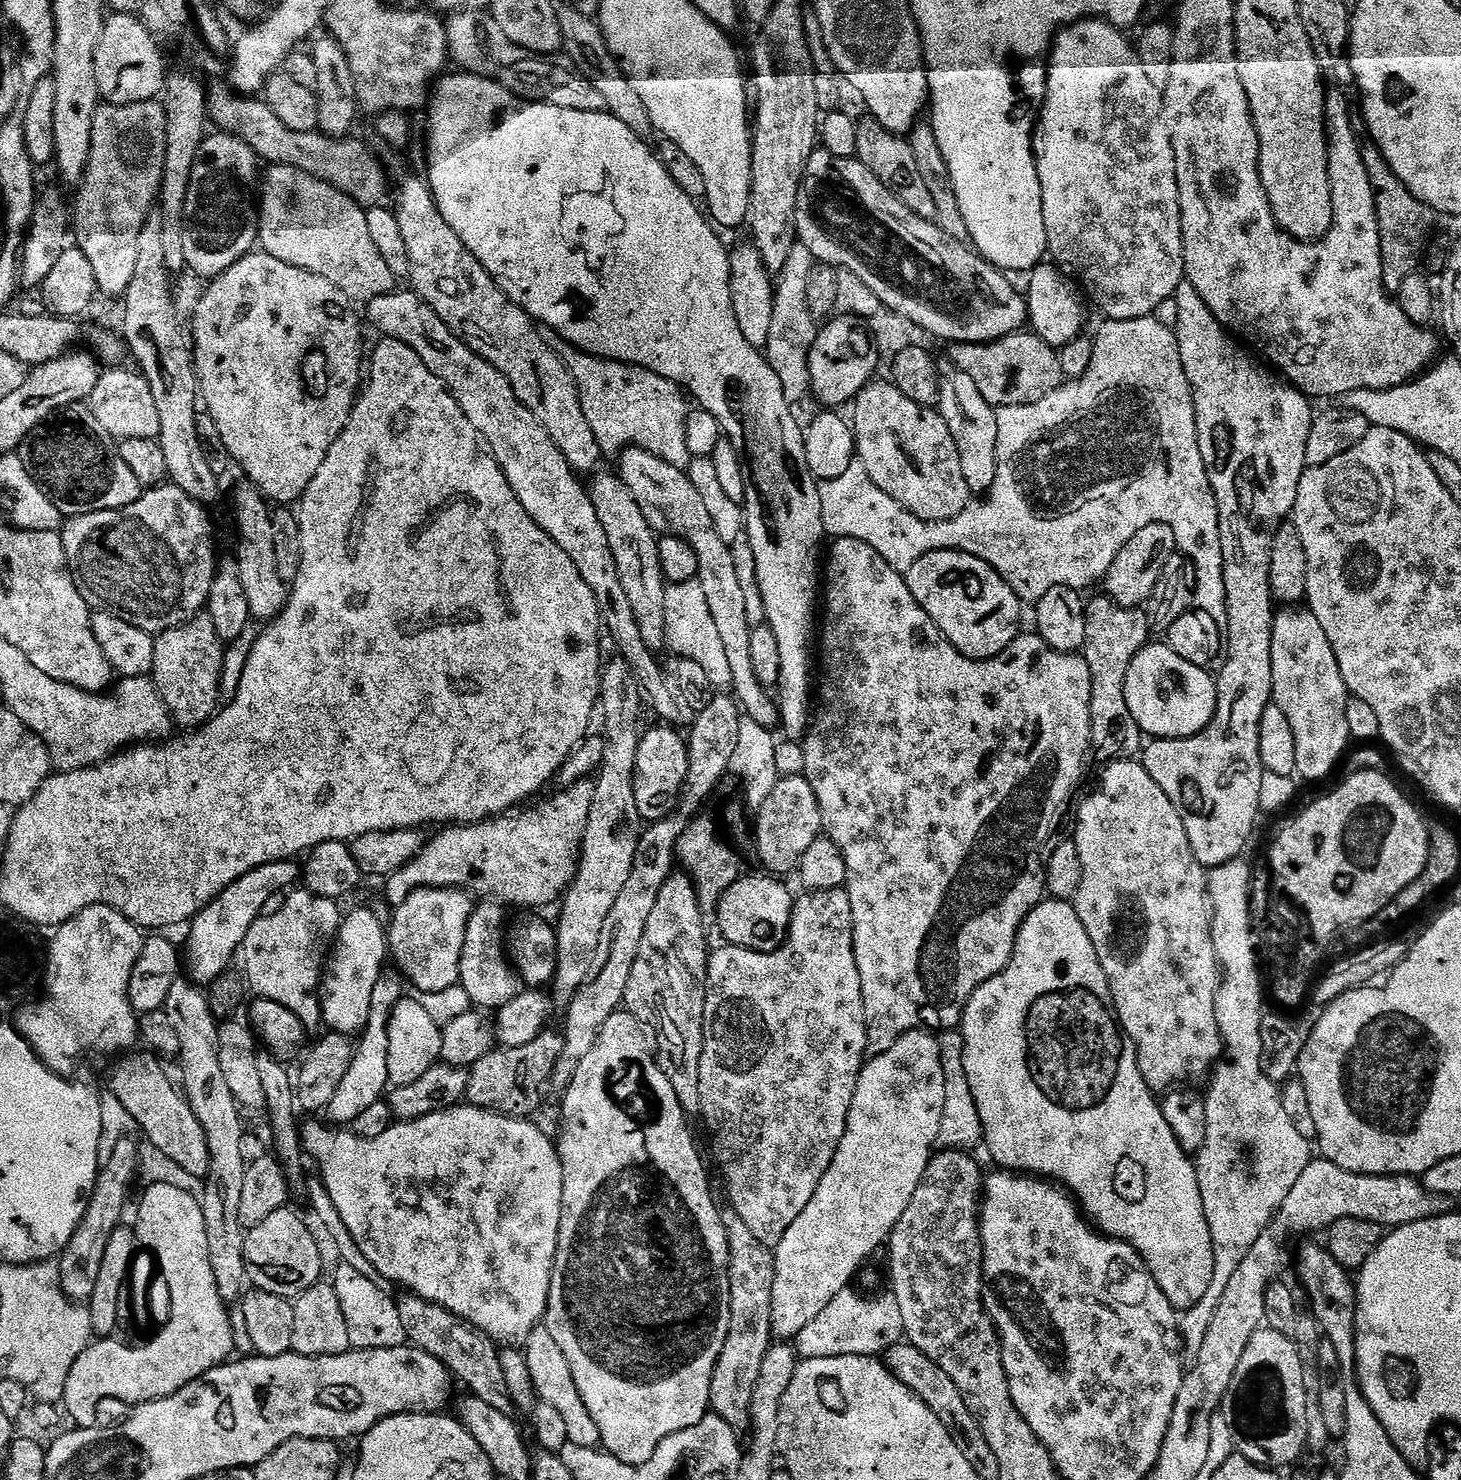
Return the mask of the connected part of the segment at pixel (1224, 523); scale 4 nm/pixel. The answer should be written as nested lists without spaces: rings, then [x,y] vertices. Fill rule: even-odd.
[[[1180,284],[1175,298],[1178,302],[1178,322],[1174,329],[1176,341],[1186,378],[1192,387],[1202,462],[1206,462],[1220,515],[1228,627],[1226,655],[1219,665],[1220,676],[1218,672],[1215,677],[1216,713],[1212,721],[1196,736],[1181,740],[1153,739],[1149,743],[1152,745],[1143,749],[1142,763],[1150,778],[1166,790],[1180,809],[1180,817],[1198,862],[1211,870],[1237,859],[1243,853],[1240,851],[1247,846],[1256,828],[1256,816],[1261,815],[1260,795],[1265,770],[1258,750],[1258,726],[1262,722],[1262,714],[1272,703],[1274,597],[1270,586],[1270,554],[1276,531],[1291,517],[1292,509],[1296,507],[1298,486],[1306,467],[1306,438],[1310,438],[1314,411],[1308,405],[1311,404],[1309,397],[1299,388],[1285,382],[1259,359],[1251,360],[1246,353],[1240,352],[1241,345],[1218,322],[1218,318],[1214,318],[1210,306],[1202,302],[1202,294],[1198,294],[1192,284]]]

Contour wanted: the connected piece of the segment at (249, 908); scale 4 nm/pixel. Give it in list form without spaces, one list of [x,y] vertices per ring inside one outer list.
[[[295,859],[275,860],[242,874],[242,878],[226,886],[226,890],[218,893],[197,916],[192,917],[187,929],[186,972],[197,985],[211,985],[212,981],[225,975],[233,967],[232,959],[235,956],[237,959],[238,953],[243,949],[246,934],[250,934],[250,926],[254,926],[257,918],[262,916],[266,902],[274,894],[287,893],[293,886],[301,883],[302,868],[296,863]]]

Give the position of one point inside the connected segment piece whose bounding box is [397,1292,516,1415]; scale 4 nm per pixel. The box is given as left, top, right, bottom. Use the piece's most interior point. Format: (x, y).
(473, 1358)

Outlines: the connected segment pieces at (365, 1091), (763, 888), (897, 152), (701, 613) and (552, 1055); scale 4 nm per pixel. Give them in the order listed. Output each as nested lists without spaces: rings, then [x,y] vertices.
[[[388,966],[381,971],[378,982],[374,986],[374,998],[372,999],[372,1013],[368,1019],[368,1026],[364,1029],[355,1045],[356,1056],[350,1062],[350,1070],[345,1080],[338,1085],[338,1091],[330,1106],[326,1110],[326,1116],[333,1125],[352,1126],[360,1114],[365,1113],[370,1106],[385,1099],[389,1091],[388,1083],[388,1059],[390,1058],[390,1038],[388,1037],[388,1020],[392,1017],[394,1006],[399,1000],[405,999],[406,981],[395,967]]]
[[[772,874],[764,876],[741,875],[739,880],[726,890],[720,899],[718,921],[720,932],[733,948],[749,948],[755,952],[776,952],[784,945],[789,930],[792,929],[792,909],[794,896],[788,893],[783,879]]]
[[[865,115],[857,123],[857,152],[856,156],[865,166],[872,171],[875,176],[882,181],[886,187],[914,214],[918,214],[927,220],[935,220],[934,198],[930,195],[930,190],[926,187],[926,181],[922,179],[922,173],[918,171],[918,162],[914,158],[914,150],[911,143],[901,133],[891,132],[882,122]]]
[[[688,580],[685,584],[672,582],[667,585],[665,634],[667,647],[675,655],[690,656],[703,663],[706,674],[710,674],[710,682],[714,686],[731,685],[732,674],[730,661],[726,658],[726,646],[722,646],[718,626],[714,624],[714,614],[710,612],[710,602],[706,600],[706,590],[696,580]]]
[[[541,1034],[534,1042],[526,1042],[526,1046],[517,1048],[493,1047],[492,1052],[472,1065],[468,1072],[467,1103],[500,1116],[535,1117],[544,1095],[548,1096],[552,1091],[551,1076],[564,1044],[563,1035],[548,1035]]]

